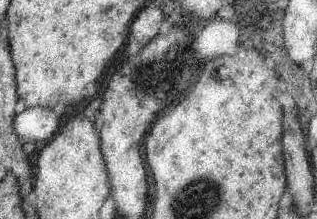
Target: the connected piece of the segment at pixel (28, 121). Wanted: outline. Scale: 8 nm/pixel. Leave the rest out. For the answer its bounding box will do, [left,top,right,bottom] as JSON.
[16,108,60,142]

